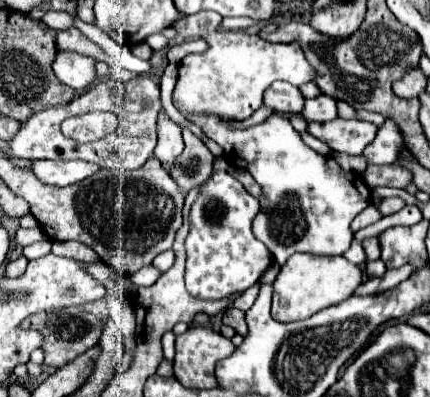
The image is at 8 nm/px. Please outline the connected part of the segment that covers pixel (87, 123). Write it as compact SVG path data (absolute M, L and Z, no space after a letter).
M86 113L80 117L66 119L62 123L64 135L76 141L96 141L118 127L118 119L112 113Z

